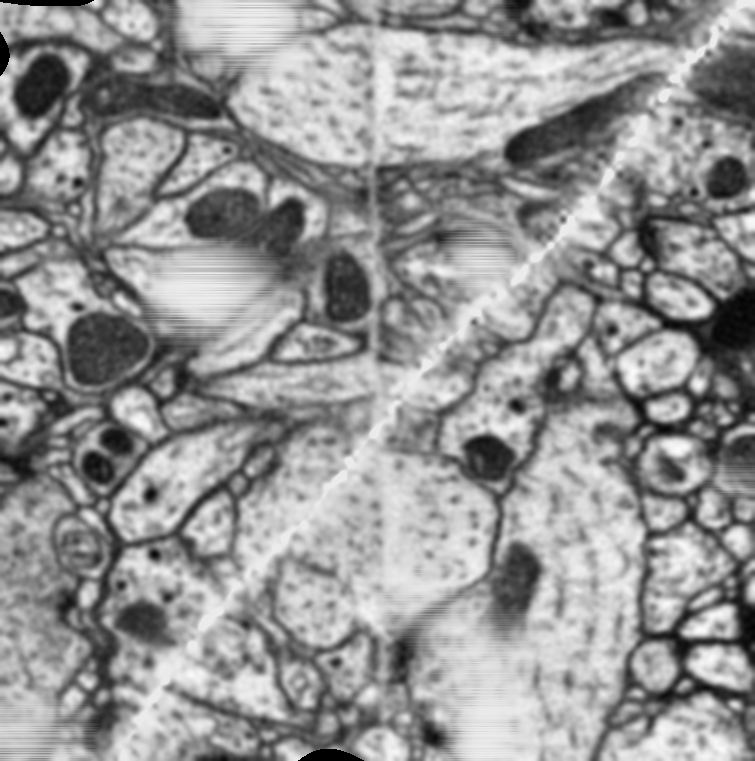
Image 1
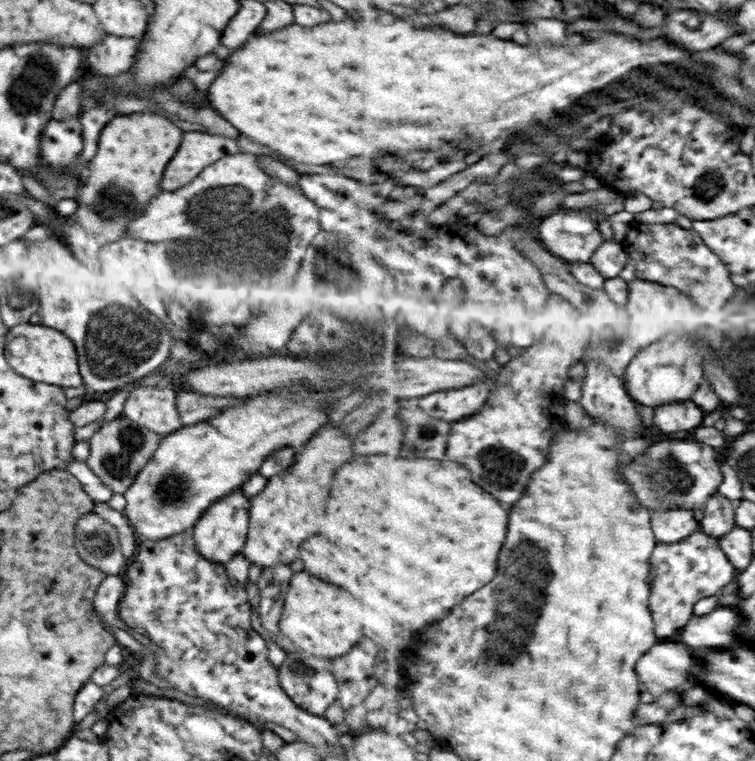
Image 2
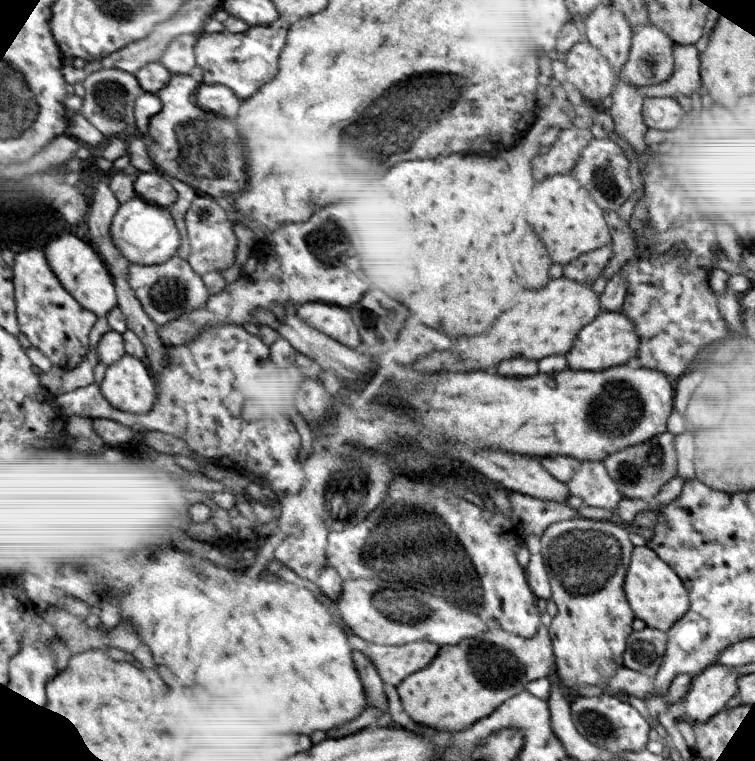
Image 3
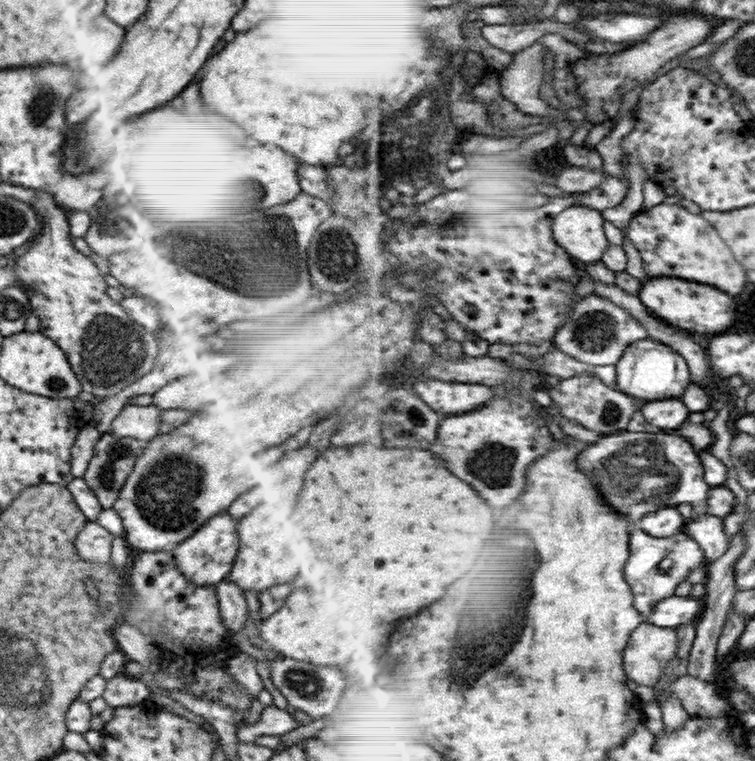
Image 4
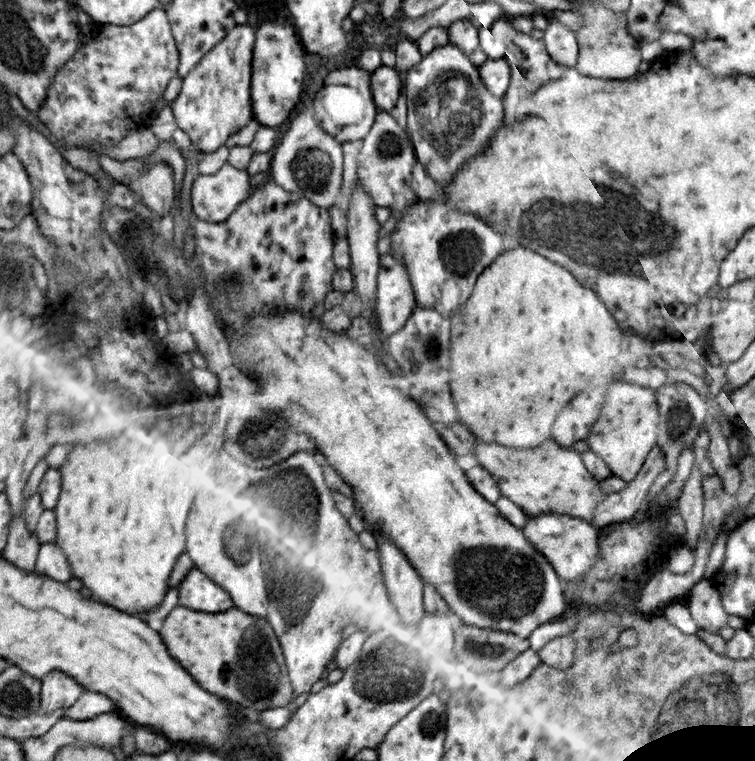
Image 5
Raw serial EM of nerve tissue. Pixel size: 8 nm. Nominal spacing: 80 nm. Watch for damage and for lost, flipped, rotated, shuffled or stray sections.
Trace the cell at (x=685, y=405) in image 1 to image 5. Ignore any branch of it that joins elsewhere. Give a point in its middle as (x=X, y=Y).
(x=387, y=85)

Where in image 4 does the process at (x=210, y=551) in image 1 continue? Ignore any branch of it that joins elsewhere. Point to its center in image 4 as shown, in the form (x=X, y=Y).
(x=205, y=559)

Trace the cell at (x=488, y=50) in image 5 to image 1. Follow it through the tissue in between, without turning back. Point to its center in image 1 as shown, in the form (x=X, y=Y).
(x=740, y=539)

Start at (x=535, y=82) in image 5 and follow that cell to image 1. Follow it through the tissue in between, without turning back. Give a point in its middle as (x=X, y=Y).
(x=690, y=559)

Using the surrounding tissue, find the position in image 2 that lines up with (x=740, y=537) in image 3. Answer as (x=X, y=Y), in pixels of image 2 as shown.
(x=0, y=447)

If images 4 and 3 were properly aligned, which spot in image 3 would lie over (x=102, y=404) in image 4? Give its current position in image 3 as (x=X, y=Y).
(x=619, y=521)

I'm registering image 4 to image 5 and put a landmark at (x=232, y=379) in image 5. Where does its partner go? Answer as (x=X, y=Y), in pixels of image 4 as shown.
(x=396, y=228)

